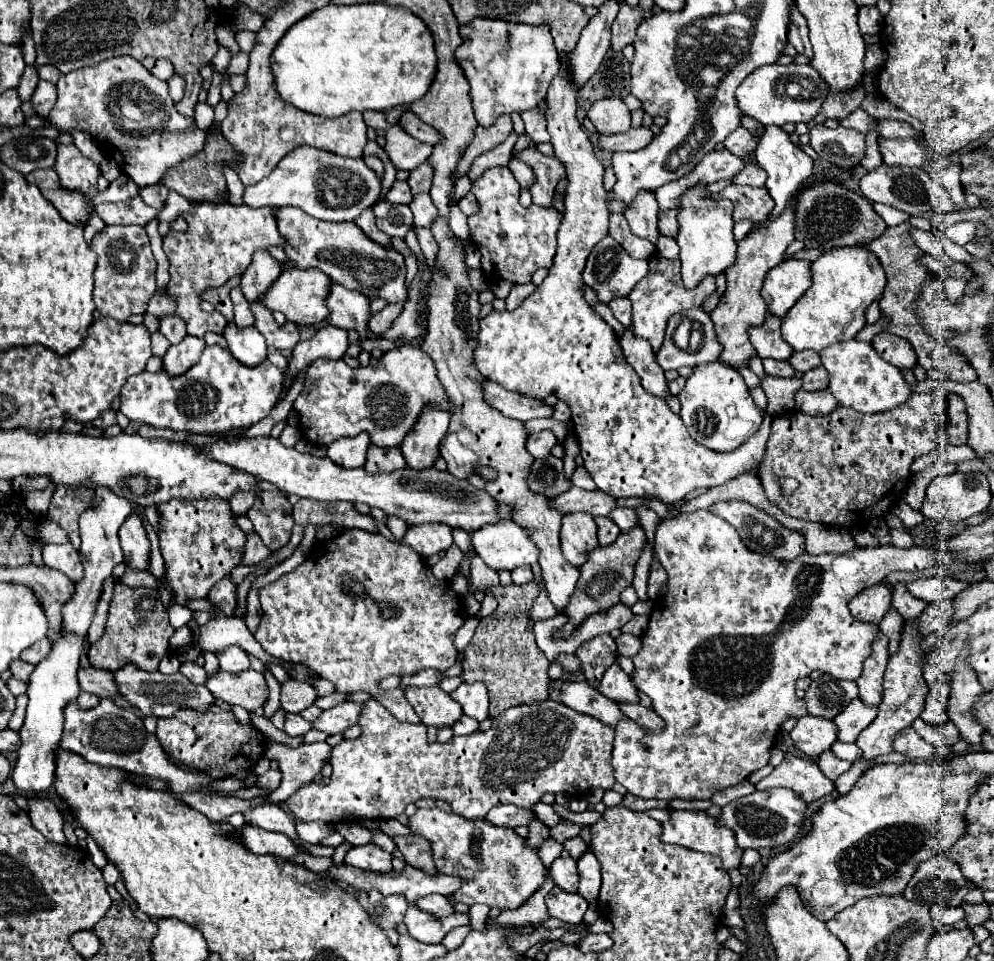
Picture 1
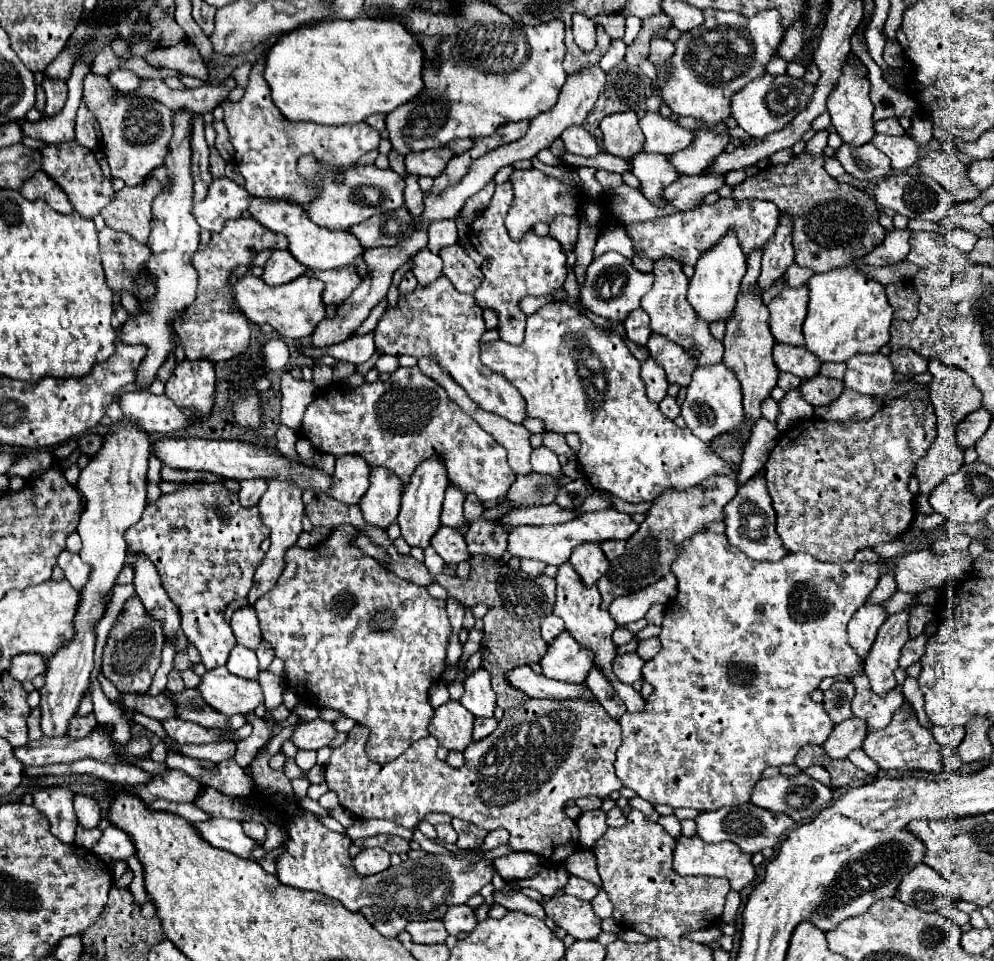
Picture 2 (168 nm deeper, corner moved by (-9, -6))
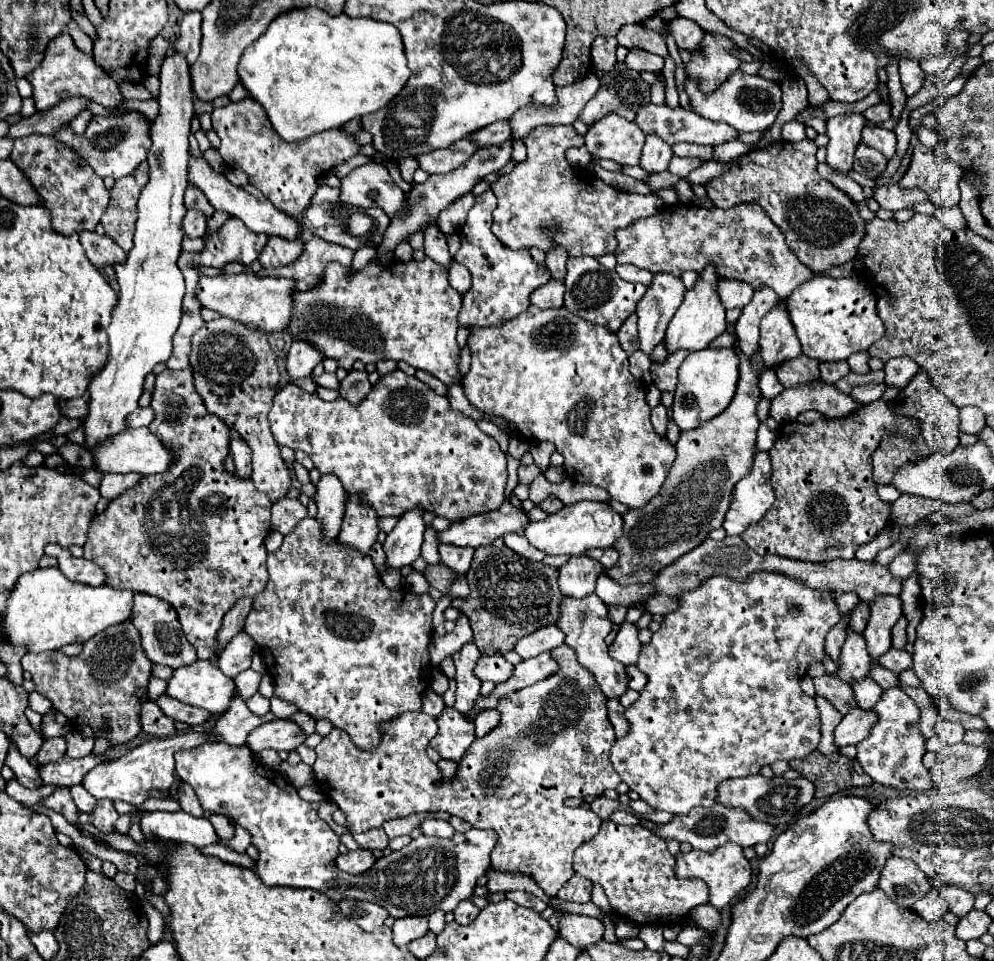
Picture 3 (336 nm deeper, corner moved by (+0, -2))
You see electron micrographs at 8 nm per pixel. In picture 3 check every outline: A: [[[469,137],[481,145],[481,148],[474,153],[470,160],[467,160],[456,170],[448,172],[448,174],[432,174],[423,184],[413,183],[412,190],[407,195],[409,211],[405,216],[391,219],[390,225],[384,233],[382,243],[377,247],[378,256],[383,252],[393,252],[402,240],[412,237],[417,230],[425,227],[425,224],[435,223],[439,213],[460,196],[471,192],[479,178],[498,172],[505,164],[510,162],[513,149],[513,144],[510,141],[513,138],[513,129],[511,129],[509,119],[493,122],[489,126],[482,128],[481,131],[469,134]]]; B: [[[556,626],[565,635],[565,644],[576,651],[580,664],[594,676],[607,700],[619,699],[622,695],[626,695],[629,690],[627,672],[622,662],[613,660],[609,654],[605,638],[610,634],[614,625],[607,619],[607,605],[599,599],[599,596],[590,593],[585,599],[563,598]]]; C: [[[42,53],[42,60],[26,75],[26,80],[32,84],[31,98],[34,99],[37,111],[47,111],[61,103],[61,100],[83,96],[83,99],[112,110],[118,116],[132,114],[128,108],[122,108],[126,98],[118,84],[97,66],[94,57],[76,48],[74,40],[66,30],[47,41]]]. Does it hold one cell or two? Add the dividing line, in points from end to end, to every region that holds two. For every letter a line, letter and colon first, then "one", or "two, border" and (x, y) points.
A: two, border (509, 142), (495, 144), (481, 147)
B: one
C: one

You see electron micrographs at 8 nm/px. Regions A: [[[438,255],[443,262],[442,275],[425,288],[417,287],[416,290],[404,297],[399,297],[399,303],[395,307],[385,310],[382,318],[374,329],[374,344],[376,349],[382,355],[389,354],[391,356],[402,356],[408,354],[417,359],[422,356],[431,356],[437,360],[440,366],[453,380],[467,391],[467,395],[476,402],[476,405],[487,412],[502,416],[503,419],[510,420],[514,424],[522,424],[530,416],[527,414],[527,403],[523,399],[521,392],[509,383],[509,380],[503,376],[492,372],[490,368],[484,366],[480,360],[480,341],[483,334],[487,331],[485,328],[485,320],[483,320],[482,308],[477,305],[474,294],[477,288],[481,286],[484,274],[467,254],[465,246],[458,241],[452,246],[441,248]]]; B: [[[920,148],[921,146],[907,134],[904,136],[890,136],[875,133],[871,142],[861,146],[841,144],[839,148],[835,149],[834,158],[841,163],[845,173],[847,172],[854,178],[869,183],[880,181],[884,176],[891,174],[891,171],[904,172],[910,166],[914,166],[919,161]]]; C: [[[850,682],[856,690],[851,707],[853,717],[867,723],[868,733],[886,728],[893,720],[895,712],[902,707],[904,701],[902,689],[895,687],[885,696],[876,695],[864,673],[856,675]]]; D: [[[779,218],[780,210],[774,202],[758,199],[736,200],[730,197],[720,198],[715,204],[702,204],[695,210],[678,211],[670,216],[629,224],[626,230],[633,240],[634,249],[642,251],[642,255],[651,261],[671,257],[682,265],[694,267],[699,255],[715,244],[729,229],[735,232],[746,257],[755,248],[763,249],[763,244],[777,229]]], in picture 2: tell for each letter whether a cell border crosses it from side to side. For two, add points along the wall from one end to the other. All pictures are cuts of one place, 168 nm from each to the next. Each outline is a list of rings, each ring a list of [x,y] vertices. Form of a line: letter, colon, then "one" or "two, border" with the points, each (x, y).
A: two, border (442, 275), (458, 291), (473, 295)
B: two, border (871, 142), (886, 156), (892, 170)
C: one
D: one

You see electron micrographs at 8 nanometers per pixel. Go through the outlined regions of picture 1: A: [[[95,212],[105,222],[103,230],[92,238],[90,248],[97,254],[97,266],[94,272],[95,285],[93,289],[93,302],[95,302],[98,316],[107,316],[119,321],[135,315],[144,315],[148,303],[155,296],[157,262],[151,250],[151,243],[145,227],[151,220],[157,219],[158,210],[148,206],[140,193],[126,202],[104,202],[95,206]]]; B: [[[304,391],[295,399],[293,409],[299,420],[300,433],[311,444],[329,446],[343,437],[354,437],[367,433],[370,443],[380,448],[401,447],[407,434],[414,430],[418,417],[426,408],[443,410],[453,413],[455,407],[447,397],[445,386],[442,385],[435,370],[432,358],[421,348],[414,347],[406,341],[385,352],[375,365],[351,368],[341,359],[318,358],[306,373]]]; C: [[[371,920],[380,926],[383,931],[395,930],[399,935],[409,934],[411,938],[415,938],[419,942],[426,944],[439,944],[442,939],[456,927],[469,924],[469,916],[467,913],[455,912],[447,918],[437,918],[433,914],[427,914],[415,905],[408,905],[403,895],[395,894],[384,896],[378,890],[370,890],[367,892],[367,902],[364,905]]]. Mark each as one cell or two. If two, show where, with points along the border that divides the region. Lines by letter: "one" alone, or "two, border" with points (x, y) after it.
A: two, border (105, 225), (135, 224), (141, 225), (144, 228)
B: one
C: two, border (409, 905), (403, 915), (403, 922), (407, 933)

